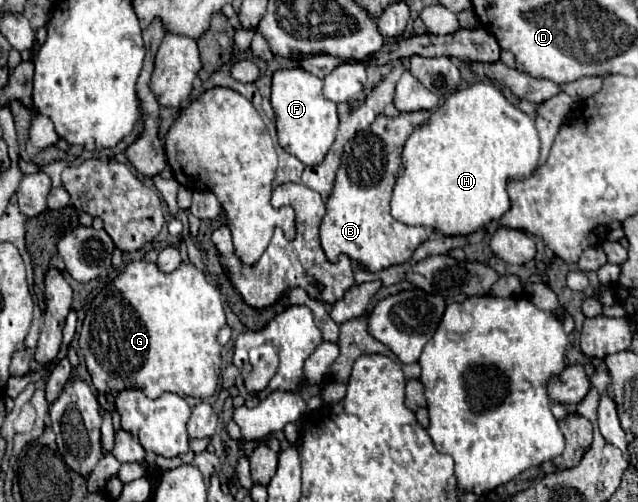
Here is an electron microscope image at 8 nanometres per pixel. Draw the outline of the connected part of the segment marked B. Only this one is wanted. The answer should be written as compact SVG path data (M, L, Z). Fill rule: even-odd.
M429 110L401 112L397 118L377 116L375 122L351 140L351 154L345 154L335 178L333 194L327 198L327 212L321 222L321 246L329 260L347 254L369 272L403 264L413 250L431 236L431 228L405 226L389 212L393 184L401 168L401 150L409 134L429 118Z

